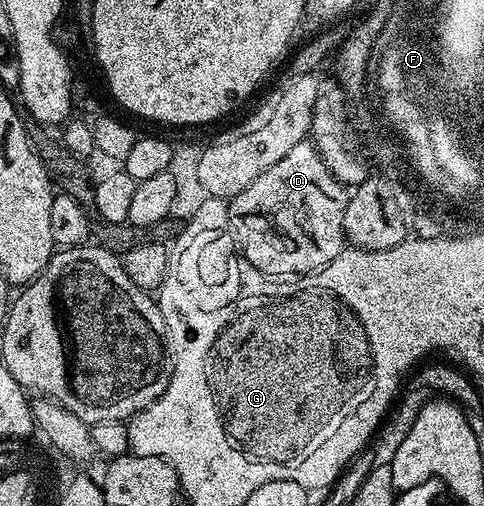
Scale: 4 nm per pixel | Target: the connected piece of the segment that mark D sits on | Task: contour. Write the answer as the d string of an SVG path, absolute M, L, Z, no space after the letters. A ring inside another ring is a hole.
M305 140L294 144L294 148L290 148L290 152L286 152L286 156L282 156L282 160L278 160L278 164L274 164L270 168L266 168L266 172L262 172L262 176L258 176L258 180L254 180L254 184L250 184L250 188L246 188L242 192L235 194L227 203L228 214L238 224L238 235L240 241L240 248L243 255L248 259L250 264L257 267L262 273L269 278L277 278L276 276L286 276L294 274L293 276L301 276L311 274L317 270L323 269L329 262L332 262L340 251L345 249L346 239L344 235L343 218L346 216L347 204L350 194L346 186L335 178L330 167L326 165L323 157L316 149L316 145L312 140Z

